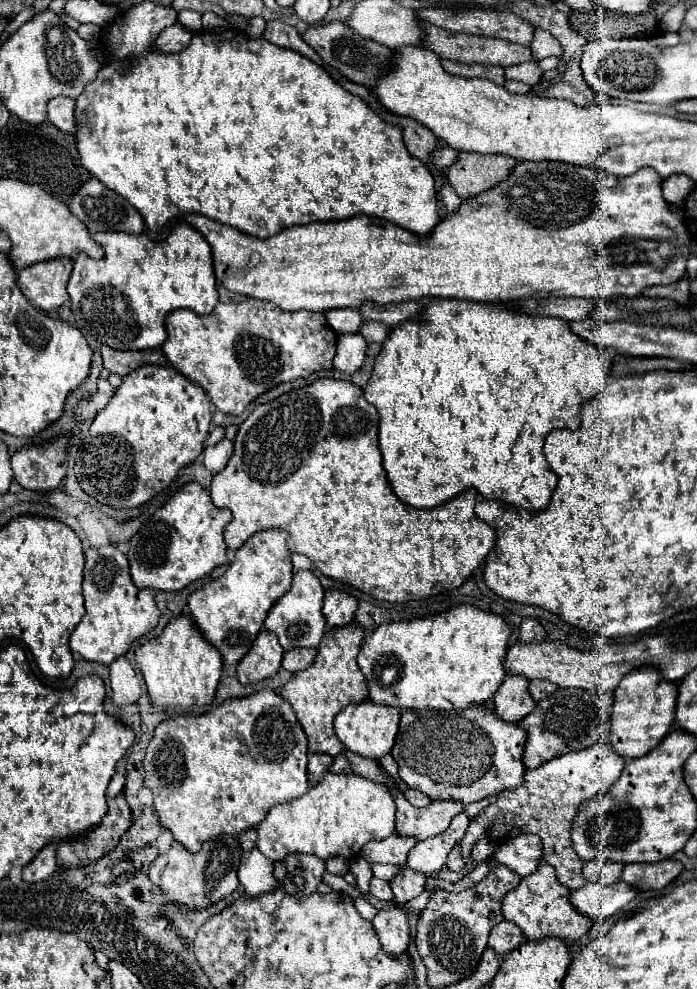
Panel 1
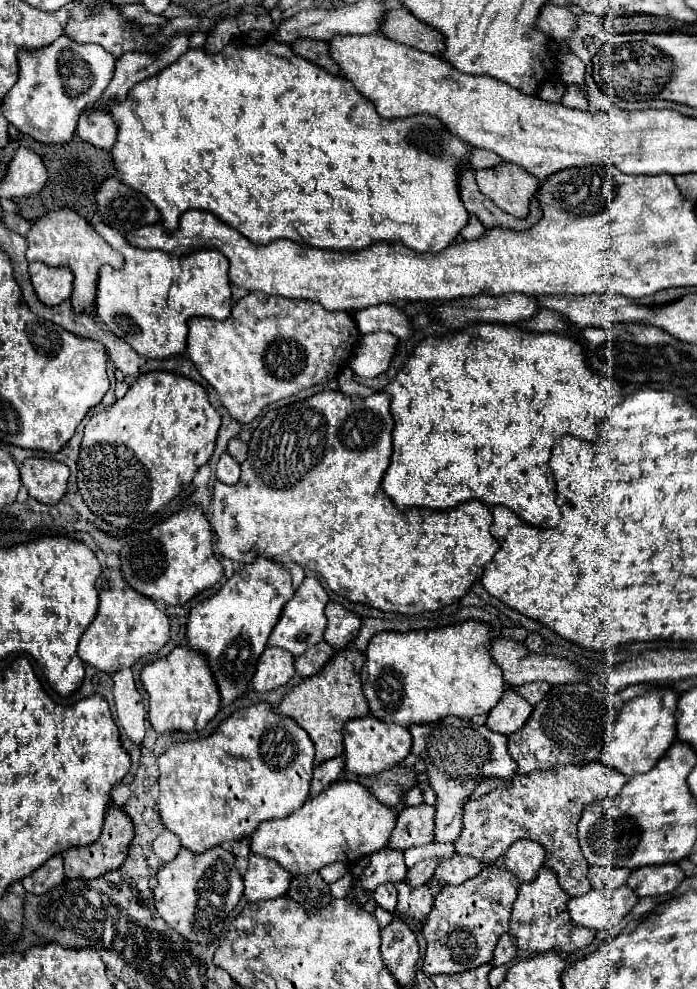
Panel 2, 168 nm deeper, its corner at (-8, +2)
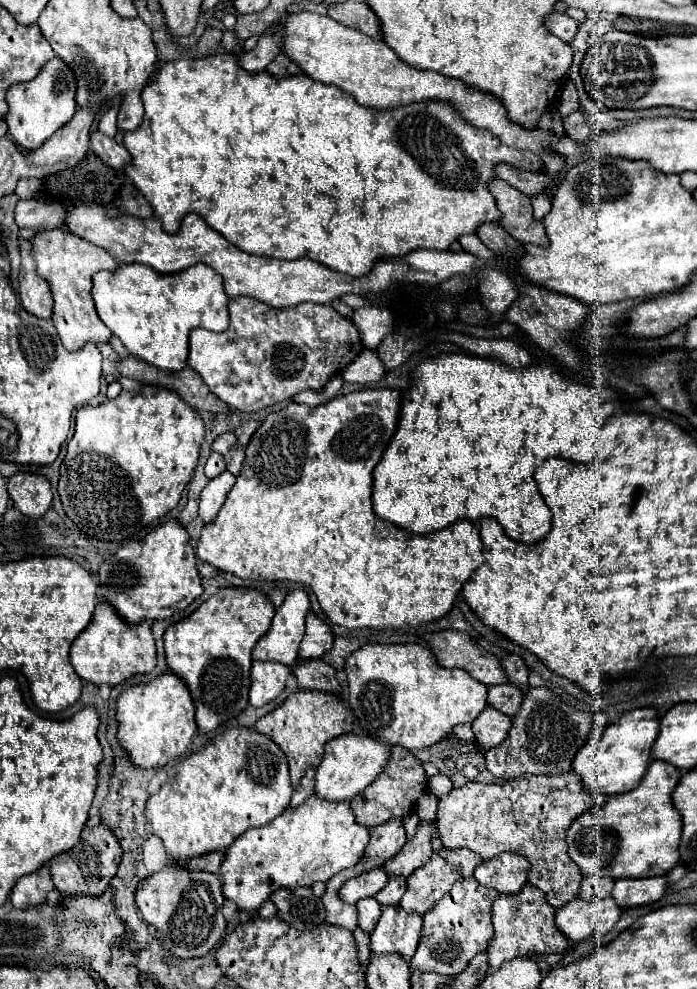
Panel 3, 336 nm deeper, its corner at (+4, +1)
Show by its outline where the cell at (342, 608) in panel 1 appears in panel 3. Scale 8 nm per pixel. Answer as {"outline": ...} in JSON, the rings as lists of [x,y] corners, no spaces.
{"outline":[[[309,613],[305,637],[303,637],[301,649],[299,649],[299,659],[301,661],[321,659],[333,647],[333,641],[335,641],[335,637],[333,637],[329,625],[323,623],[319,617],[315,617],[313,613]]]}

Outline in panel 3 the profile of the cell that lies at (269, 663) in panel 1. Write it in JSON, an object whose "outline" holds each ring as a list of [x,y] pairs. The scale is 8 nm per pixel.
{"outline":[[[253,661],[251,667],[251,689],[249,689],[249,703],[253,707],[263,707],[273,701],[283,689],[291,669],[285,665],[277,665],[271,661]]]}

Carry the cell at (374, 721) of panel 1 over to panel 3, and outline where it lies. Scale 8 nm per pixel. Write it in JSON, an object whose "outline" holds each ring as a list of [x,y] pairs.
{"outline":[[[353,733],[329,741],[325,747],[325,757],[315,771],[315,795],[325,801],[351,801],[361,795],[363,789],[375,781],[379,769],[385,767],[385,761],[389,759],[385,749],[389,747],[391,745],[375,741],[367,735],[353,737]]]}

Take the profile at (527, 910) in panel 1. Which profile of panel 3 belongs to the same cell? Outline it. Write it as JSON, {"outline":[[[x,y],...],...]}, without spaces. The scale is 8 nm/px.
{"outline":[[[525,885],[519,893],[511,897],[497,897],[493,901],[493,927],[495,933],[487,943],[487,957],[489,957],[489,969],[499,969],[505,961],[515,957],[527,957],[527,955],[549,955],[549,953],[563,953],[569,949],[569,941],[559,933],[555,927],[555,909],[545,901],[545,895],[533,887]]]}

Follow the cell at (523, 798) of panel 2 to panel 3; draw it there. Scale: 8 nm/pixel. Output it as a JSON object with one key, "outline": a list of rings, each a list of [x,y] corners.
{"outline":[[[573,771],[563,775],[529,775],[529,779],[517,777],[501,785],[499,783],[489,783],[489,785],[467,783],[459,789],[453,789],[449,797],[439,799],[437,819],[435,819],[439,835],[447,849],[467,847],[479,853],[483,859],[493,859],[505,851],[523,855],[531,863],[529,883],[545,893],[545,899],[553,909],[561,909],[563,905],[567,905],[579,895],[579,883],[583,879],[579,867],[567,855],[567,841],[565,841],[569,825],[593,805],[593,797],[589,797],[579,783],[581,781],[577,781],[577,775]]]}

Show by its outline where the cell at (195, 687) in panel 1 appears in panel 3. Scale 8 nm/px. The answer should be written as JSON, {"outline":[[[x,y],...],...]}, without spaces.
{"outline":[[[163,673],[149,685],[125,689],[117,699],[117,723],[119,745],[139,769],[155,769],[179,761],[189,753],[193,735],[197,733],[189,689],[173,673]]]}

